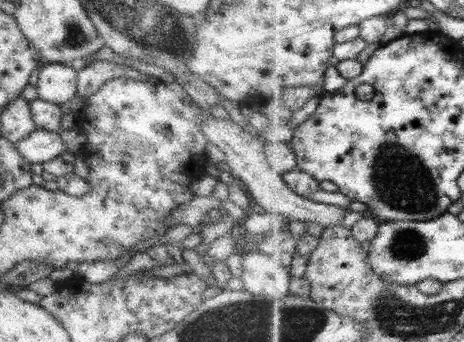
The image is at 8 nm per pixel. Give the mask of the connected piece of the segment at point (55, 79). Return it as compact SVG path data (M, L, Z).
M47 63L35 74L34 84L42 100L68 105L76 96L77 72L70 64Z

